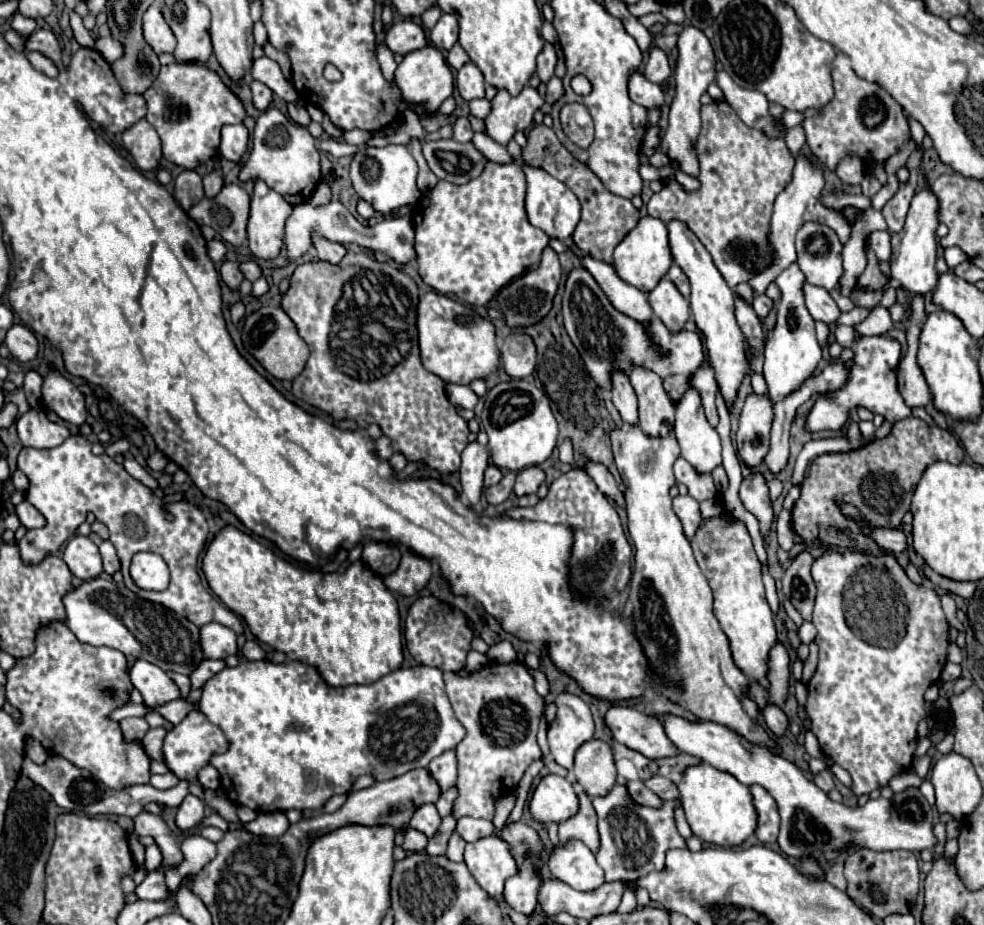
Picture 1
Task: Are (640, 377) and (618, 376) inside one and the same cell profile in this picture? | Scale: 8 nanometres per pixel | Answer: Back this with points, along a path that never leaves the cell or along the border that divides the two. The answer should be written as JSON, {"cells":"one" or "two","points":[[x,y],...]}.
{"cells":"two","points":[[628,372],[632,388],[635,390],[636,400],[638,401],[638,424]]}

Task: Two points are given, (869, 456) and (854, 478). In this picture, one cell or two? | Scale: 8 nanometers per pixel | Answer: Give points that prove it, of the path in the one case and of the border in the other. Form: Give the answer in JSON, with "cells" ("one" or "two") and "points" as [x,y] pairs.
{"cells":"one","points":[[862,462]]}

